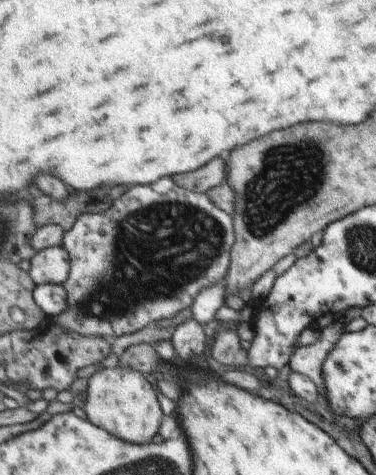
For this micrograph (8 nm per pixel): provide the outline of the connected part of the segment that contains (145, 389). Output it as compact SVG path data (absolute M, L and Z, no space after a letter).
M116 359L102 367L88 379L85 401L81 408L87 420L93 425L101 425L110 434L121 438L124 442L145 445L157 435L161 425L161 407L155 397L155 389L141 372L119 368Z

